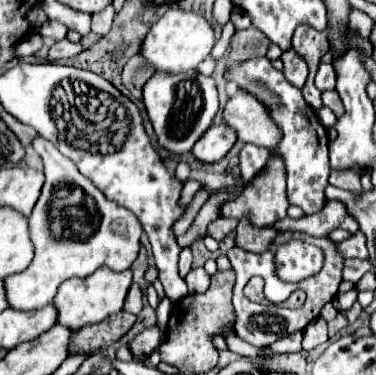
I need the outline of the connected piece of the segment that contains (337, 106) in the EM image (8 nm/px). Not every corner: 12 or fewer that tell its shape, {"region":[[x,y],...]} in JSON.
{"region":[[324,91],[322,101],[334,111],[342,115],[342,99],[334,91]]}

